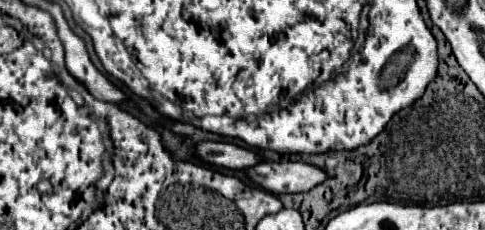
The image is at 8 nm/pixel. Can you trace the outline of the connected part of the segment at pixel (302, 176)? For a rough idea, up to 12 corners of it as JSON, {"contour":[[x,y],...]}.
{"contour":[[266,161],[246,171],[272,193],[306,193],[328,173],[302,161]]}

